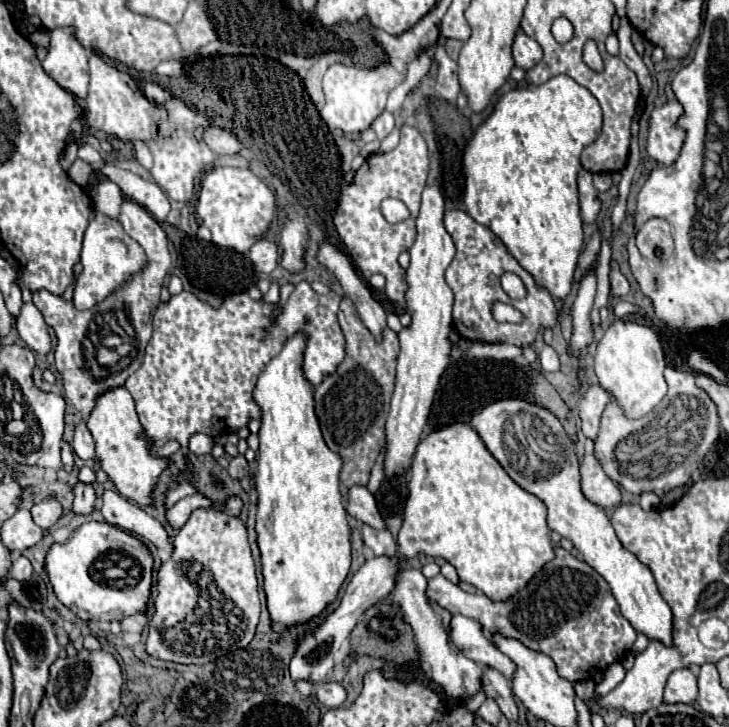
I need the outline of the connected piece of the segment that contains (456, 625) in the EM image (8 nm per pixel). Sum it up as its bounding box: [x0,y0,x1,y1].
[451,615,515,679]

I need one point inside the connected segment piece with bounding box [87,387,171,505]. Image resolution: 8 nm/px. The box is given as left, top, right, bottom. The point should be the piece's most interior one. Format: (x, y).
(125, 451)

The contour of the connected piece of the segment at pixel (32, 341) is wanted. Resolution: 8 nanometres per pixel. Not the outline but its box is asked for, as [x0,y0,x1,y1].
[17,303,51,355]

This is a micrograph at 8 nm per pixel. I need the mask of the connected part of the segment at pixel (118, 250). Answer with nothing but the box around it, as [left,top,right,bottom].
[73,211,147,311]

